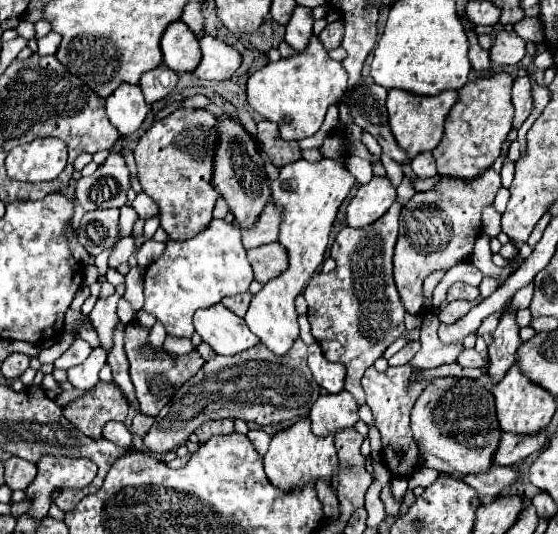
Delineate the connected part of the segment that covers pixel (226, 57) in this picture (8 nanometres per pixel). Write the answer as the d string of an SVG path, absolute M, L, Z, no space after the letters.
M209 35L199 37L199 47L203 57L199 61L199 67L195 67L193 71L193 75L199 79L209 79L209 81L229 79L241 63L241 55L235 49Z

